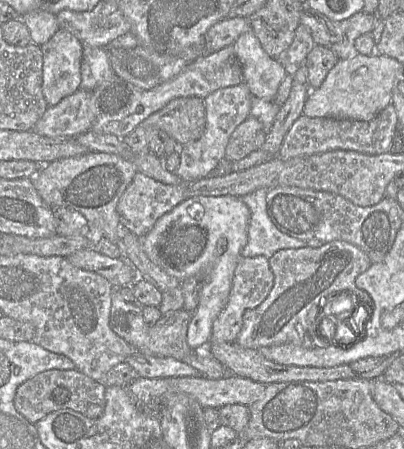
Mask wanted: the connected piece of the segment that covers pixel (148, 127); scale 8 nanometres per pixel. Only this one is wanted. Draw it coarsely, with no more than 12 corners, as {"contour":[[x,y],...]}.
{"contour":[[181,97],[140,123],[123,141],[150,153],[159,129],[180,145],[206,128],[204,99]]}

